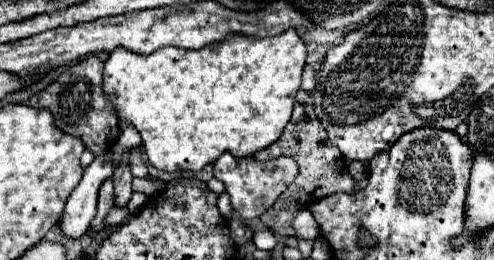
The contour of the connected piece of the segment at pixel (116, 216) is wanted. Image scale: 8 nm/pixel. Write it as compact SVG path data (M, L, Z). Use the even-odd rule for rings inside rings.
M113 208L111 212L109 212L109 220L107 220L107 226L119 226L125 218L129 216L129 210L127 208Z

